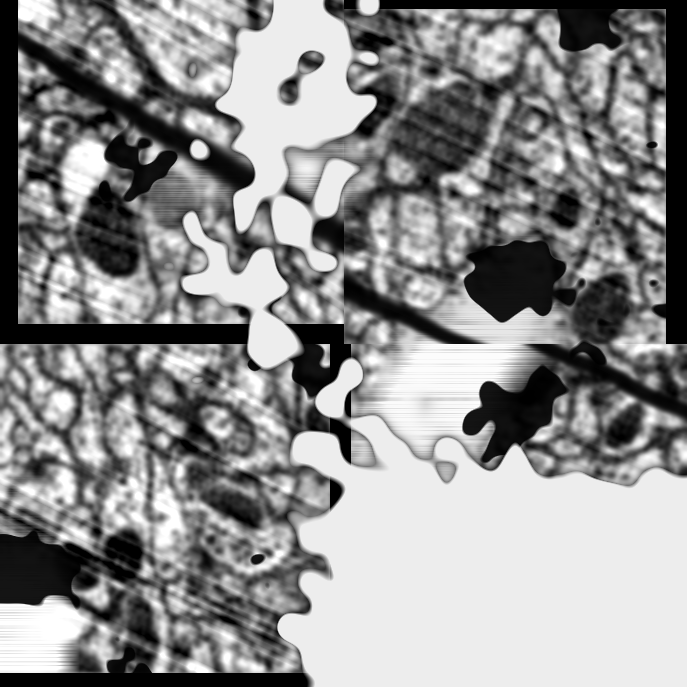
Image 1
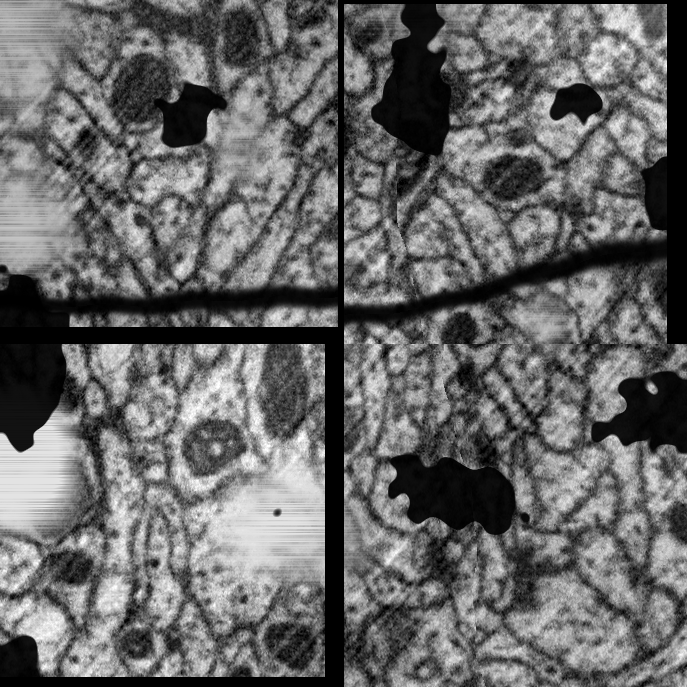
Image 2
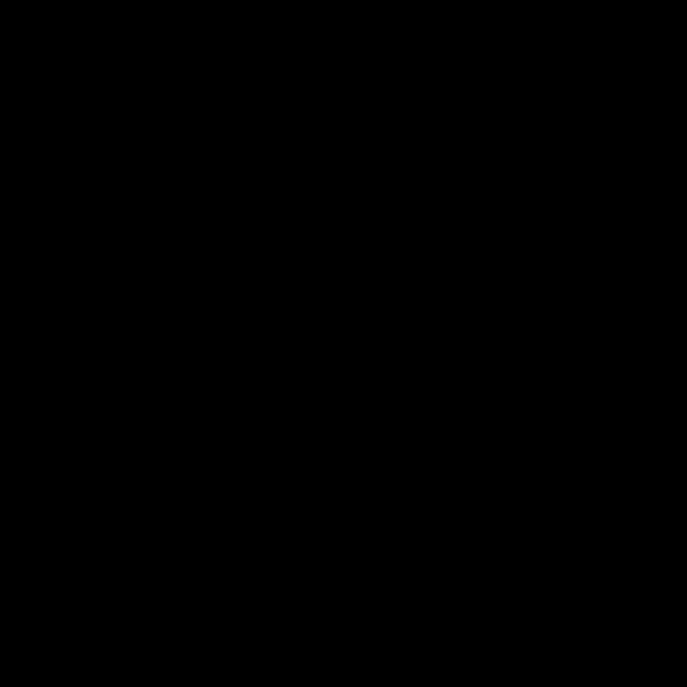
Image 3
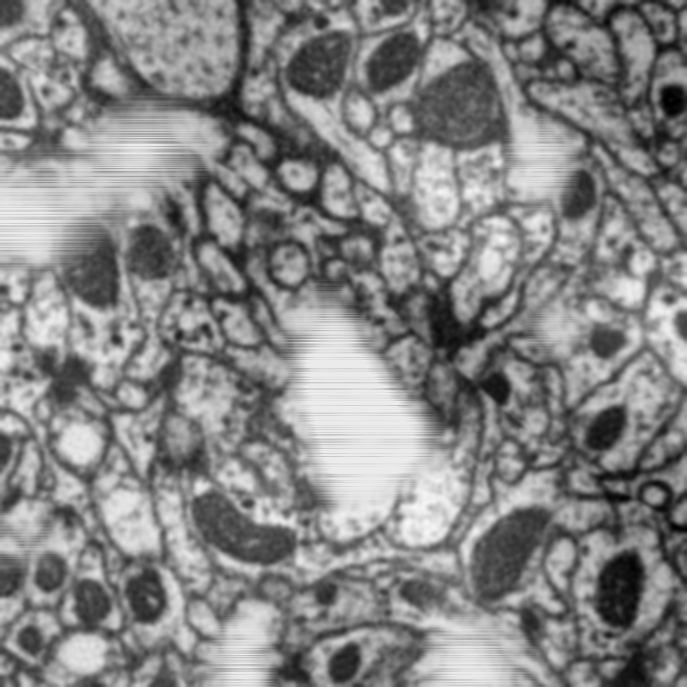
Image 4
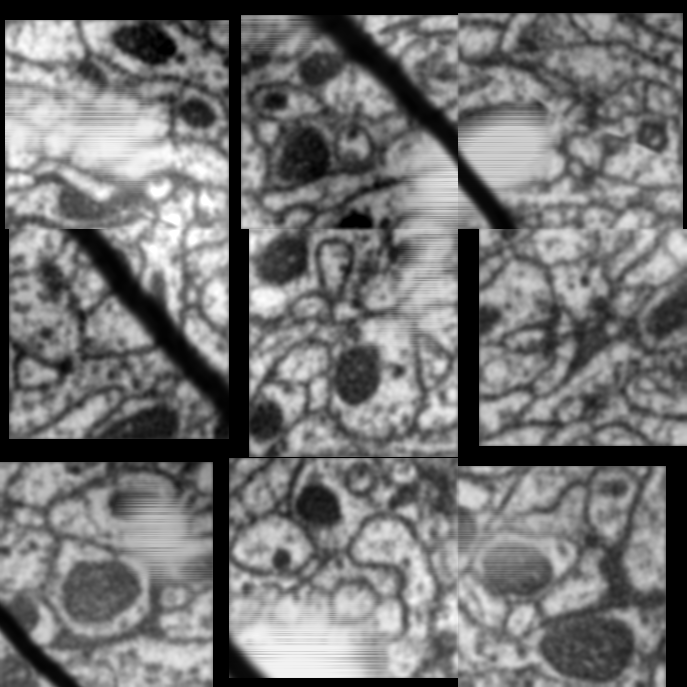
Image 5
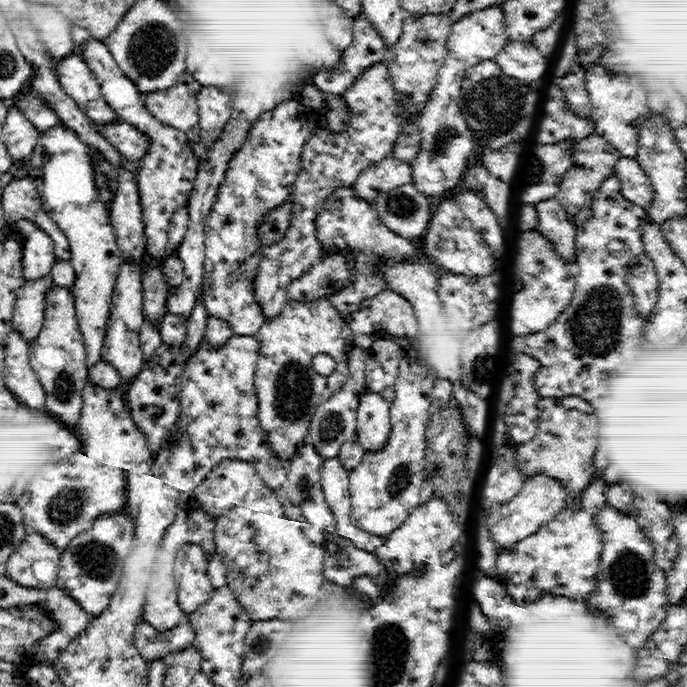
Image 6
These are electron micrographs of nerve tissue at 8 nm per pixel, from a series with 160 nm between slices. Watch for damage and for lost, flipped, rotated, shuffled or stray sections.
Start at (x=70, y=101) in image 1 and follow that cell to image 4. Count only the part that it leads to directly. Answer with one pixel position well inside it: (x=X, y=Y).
(x=4, y=141)

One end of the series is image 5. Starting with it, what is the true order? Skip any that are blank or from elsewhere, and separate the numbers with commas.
5, 2, 6, 1, 4

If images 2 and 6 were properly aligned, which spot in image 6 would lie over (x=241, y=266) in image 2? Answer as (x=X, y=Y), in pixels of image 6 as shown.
(x=240, y=225)

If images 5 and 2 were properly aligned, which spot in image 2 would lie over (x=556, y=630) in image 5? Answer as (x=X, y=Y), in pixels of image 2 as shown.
(x=218, y=68)

